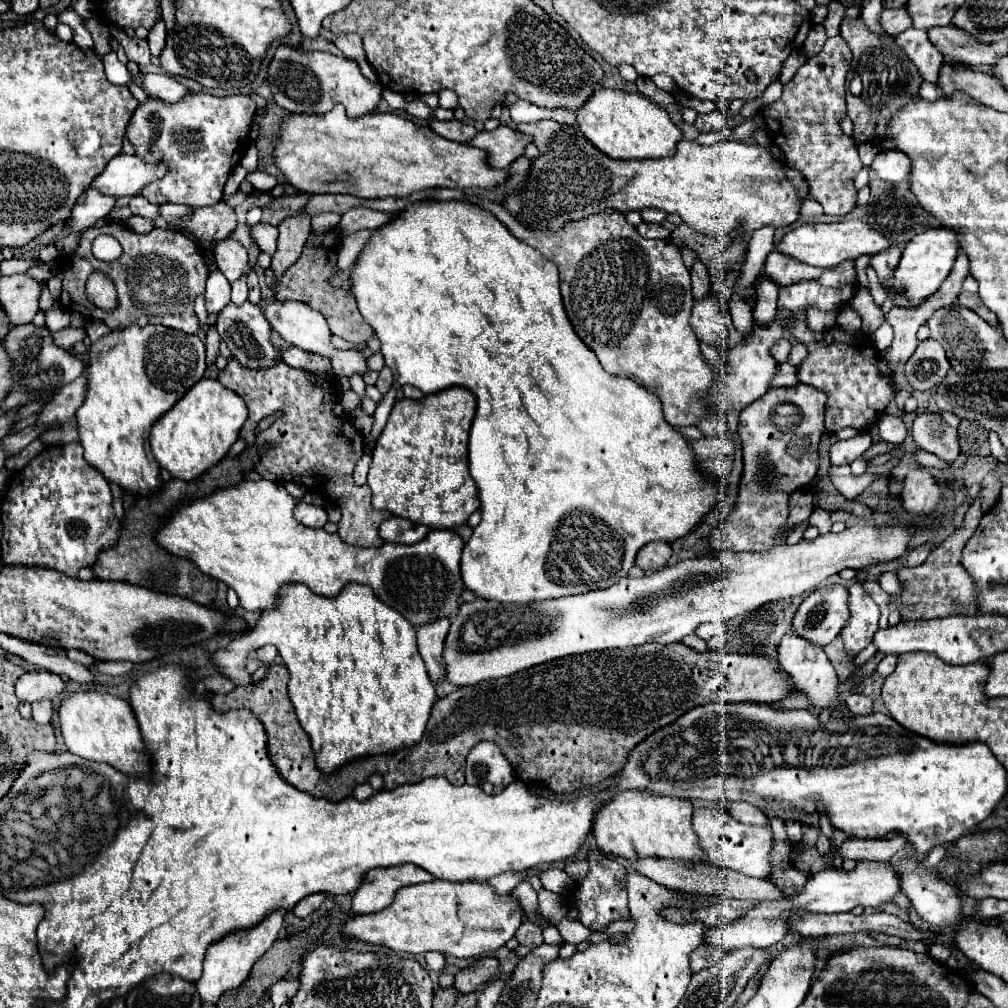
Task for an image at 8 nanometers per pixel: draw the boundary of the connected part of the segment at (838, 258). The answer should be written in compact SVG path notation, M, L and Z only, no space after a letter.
M844 219L842 223L800 225L800 227L792 229L790 233L786 233L782 243L778 245L778 251L782 251L784 255L790 255L802 263L826 269L826 267L834 267L842 261L854 261L860 255L876 255L892 245L894 245L894 241L886 239L882 233L872 229L868 223L864 223L860 219Z

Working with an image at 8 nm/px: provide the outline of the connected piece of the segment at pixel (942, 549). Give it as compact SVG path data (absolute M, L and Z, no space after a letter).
M980 497L972 503L972 507L966 511L962 525L946 537L944 543L940 543L928 559L910 569L898 571L898 581L900 581L900 599L898 599L898 611L902 621L910 619L934 619L934 617L946 617L946 615L976 615L978 611L978 593L976 593L976 581L966 573L962 567L962 549L970 535L974 535L978 527L978 519L982 517L980 511Z

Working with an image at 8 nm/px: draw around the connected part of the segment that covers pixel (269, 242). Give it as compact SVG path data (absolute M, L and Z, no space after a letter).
M256 223L250 227L250 237L254 239L256 247L262 253L268 253L270 257L276 253L276 239L278 239L278 227L270 223Z

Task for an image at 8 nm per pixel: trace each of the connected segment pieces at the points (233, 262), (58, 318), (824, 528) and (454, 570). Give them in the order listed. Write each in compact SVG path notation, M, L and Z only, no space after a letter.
M236 239L218 241L218 245L214 249L214 261L230 283L234 283L240 277L246 277L252 269L248 263L248 253L246 253L244 245L238 243Z
M54 307L50 311L44 311L44 315L46 315L46 327L50 331L62 331L62 329L70 327L70 313L66 313L58 307Z
M815 507L809 517L810 525L816 526L820 535L831 531L832 522L830 521L831 513L823 508Z
M242 481L230 491L218 491L210 499L196 499L182 507L170 523L156 535L156 539L172 555L182 555L192 559L204 575L210 575L238 593L240 605L248 611L268 611L278 603L278 591L286 583L304 583L316 595L336 597L344 585L360 583L372 587L376 597L406 615L406 619L420 627L438 619L454 619L460 609L460 595L464 591L464 581L460 575L460 555L462 539L454 531L432 529L422 541L414 545L384 543L384 547L356 547L344 543L338 533L326 533L324 529L304 527L294 519L294 507L300 499L292 497L282 483L274 481Z

